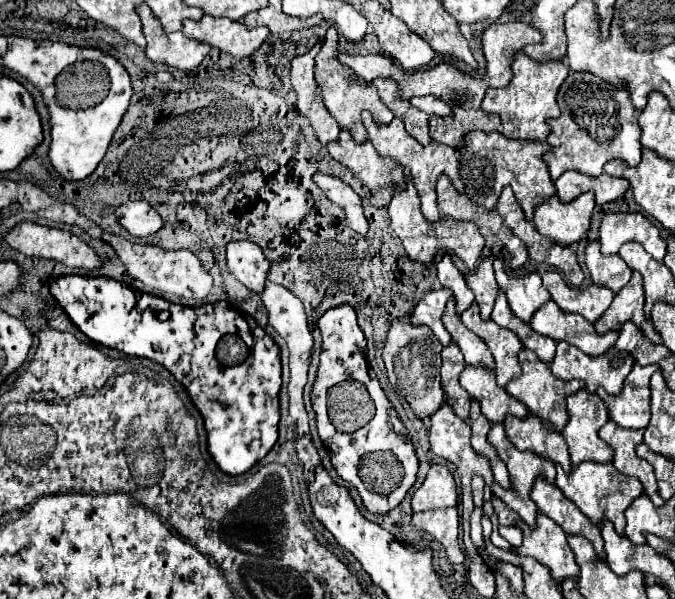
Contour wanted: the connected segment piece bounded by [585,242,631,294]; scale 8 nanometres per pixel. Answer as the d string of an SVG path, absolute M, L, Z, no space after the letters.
M591 242L585 250L585 264L589 268L593 284L611 288L615 294L625 288L631 280L631 268L615 254L603 256L599 252L599 242Z

